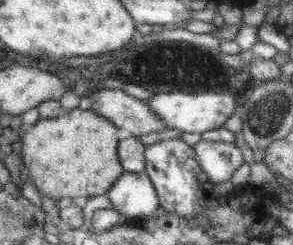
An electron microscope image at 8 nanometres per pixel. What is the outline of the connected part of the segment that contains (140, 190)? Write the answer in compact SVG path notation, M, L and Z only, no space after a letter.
M144 171L136 174L124 172L105 195L111 209L117 211L122 220L146 220L160 209L157 193Z

